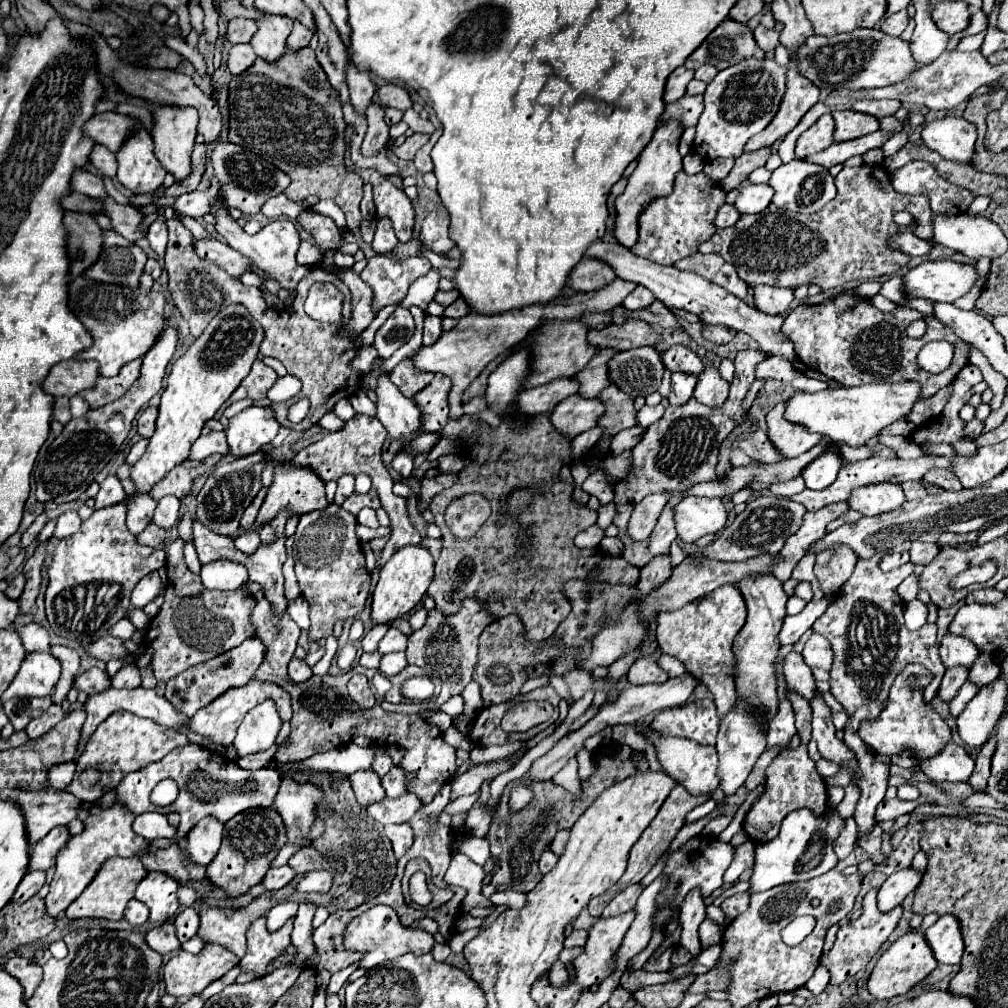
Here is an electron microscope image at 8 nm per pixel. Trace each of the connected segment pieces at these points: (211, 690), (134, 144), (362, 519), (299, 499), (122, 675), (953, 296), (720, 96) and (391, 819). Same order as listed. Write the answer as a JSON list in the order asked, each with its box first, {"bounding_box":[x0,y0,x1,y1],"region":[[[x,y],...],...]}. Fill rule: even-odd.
[{"bounding_box":[164,639,264,715],"region":[[[246,639],[240,647],[224,651],[222,655],[218,655],[210,661],[192,665],[186,671],[172,677],[170,681],[166,681],[164,697],[170,703],[176,703],[176,707],[180,707],[180,711],[188,711],[188,715],[194,715],[198,709],[206,707],[212,699],[222,695],[222,691],[248,683],[252,679],[252,675],[256,673],[256,667],[260,667],[262,659],[264,659],[264,645],[258,643],[258,639]]]},{"bounding_box":[116,127,166,193],"region":[[[142,127],[124,143],[124,147],[116,153],[118,157],[118,183],[132,193],[152,193],[156,191],[164,177],[166,171],[160,167],[160,161],[154,155],[152,147],[152,137],[150,133]]]},{"bounding_box":[358,507,378,529],"region":[[[365,507],[358,513],[358,523],[360,525],[366,525],[370,529],[378,529],[378,519],[376,519],[376,511],[374,509]]]},{"bounding_box":[252,461,328,531],"region":[[[286,461],[282,467],[274,469],[274,483],[268,489],[268,495],[258,511],[252,531],[260,531],[260,527],[270,523],[280,511],[286,511],[292,517],[292,515],[304,515],[304,513],[324,509],[324,507],[328,507],[328,499],[324,495],[324,483],[320,483],[320,479],[316,479],[316,475],[312,475],[312,471],[296,471],[296,467],[292,467]]]},{"bounding_box":[112,665,142,689],"region":[[[136,665],[132,667],[122,667],[114,677],[112,677],[112,687],[126,687],[126,689],[134,689],[134,687],[140,687],[142,683],[142,677],[140,677],[140,671]]]},{"bounding_box":[902,261,976,303],"region":[[[926,261],[910,269],[904,275],[902,291],[912,299],[930,299],[942,303],[954,303],[958,297],[970,291],[976,281],[972,265],[954,261]]]},{"bounding_box":[694,59,788,159],"region":[[[744,59],[720,71],[704,91],[704,113],[696,125],[694,151],[702,159],[738,157],[748,137],[766,129],[778,113],[780,101],[786,93],[788,67],[778,65],[774,59]]]},{"bounding_box":[366,793,422,825],"region":[[[406,793],[406,795],[400,795],[396,799],[384,797],[382,801],[368,805],[366,811],[378,823],[390,825],[390,823],[406,823],[420,807],[422,807],[420,799],[414,793]]]}]

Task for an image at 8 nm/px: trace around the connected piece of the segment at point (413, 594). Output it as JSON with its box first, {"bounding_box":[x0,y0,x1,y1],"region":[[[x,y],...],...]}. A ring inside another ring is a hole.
{"bounding_box":[372,545,434,625],"region":[[[416,545],[396,551],[392,559],[380,569],[380,579],[372,593],[372,623],[390,625],[394,619],[410,613],[424,597],[432,579],[434,579],[434,559],[428,553],[428,549]]]}

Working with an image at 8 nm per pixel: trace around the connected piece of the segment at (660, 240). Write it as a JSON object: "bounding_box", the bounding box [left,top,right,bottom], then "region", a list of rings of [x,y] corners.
{"bounding_box":[634,171,726,265],"region":[[[680,171],[676,175],[672,193],[666,197],[656,197],[648,203],[638,217],[638,241],[634,245],[634,255],[650,259],[660,265],[674,265],[676,261],[698,251],[698,245],[708,241],[716,227],[712,227],[712,219],[716,211],[724,205],[726,193],[720,183],[706,175],[686,175]]]}

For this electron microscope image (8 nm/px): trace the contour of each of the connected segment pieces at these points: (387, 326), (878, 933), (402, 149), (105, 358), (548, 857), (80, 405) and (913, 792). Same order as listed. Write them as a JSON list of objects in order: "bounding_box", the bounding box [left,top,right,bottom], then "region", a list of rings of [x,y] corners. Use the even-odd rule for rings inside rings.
[{"bounding_box":[374,307,414,359],"region":[[[396,307],[396,311],[384,321],[376,331],[374,347],[382,359],[388,359],[396,349],[400,349],[414,335],[414,319],[408,309]]]},{"bounding_box":[820,889,902,985],"region":[[[872,889],[864,897],[864,913],[856,921],[848,921],[840,927],[834,947],[820,959],[820,965],[824,965],[830,971],[830,983],[840,985],[848,977],[854,977],[858,971],[862,971],[870,963],[870,959],[878,953],[878,949],[886,943],[890,933],[896,929],[900,917],[902,917],[902,907],[896,907],[896,911],[890,911],[888,915],[880,915],[876,907],[876,889]]]},{"bounding_box":[394,133,430,161],"region":[[[414,133],[412,137],[408,137],[400,147],[394,149],[394,155],[398,159],[406,159],[406,161],[412,161],[416,151],[430,139],[430,135],[424,135],[424,133]]]},{"bounding_box":[70,277,164,377],"region":[[[76,277],[70,283],[70,301],[72,313],[84,323],[84,327],[92,333],[94,345],[82,353],[78,359],[94,359],[100,363],[100,375],[114,377],[120,367],[128,361],[142,359],[152,345],[156,343],[160,331],[164,329],[164,295],[158,291],[144,291],[142,287],[130,289],[124,285],[110,285],[100,281],[88,281],[84,277]]]},{"bounding_box":[540,849,558,873],"region":[[[548,849],[548,851],[544,851],[544,855],[540,859],[540,871],[542,873],[550,873],[556,867],[556,863],[558,863],[558,857]]]},{"bounding_box":[70,395,90,417],"region":[[[74,395],[74,397],[70,397],[70,409],[72,409],[74,417],[82,417],[82,415],[88,413],[90,407],[88,407],[88,403],[80,395]]]},{"bounding_box":[898,783,920,801],"region":[[[904,783],[904,785],[898,787],[898,797],[900,797],[902,801],[914,801],[914,799],[920,797],[920,791],[918,791],[918,787],[912,785],[912,783]]]}]

